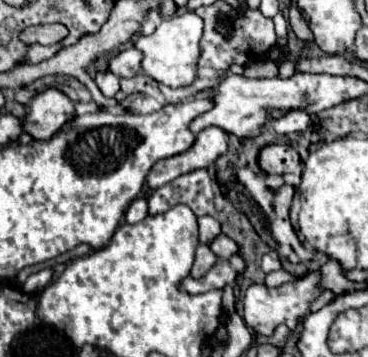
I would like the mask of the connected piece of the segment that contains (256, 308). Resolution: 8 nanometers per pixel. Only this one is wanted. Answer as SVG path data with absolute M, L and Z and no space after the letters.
M310 271L302 277L298 277L292 283L284 283L280 287L266 287L266 285L250 285L244 295L244 321L254 331L269 336L276 329L276 325L284 323L290 327L290 331L296 329L300 319L306 319L310 315L310 303L322 293L320 287L320 271Z

